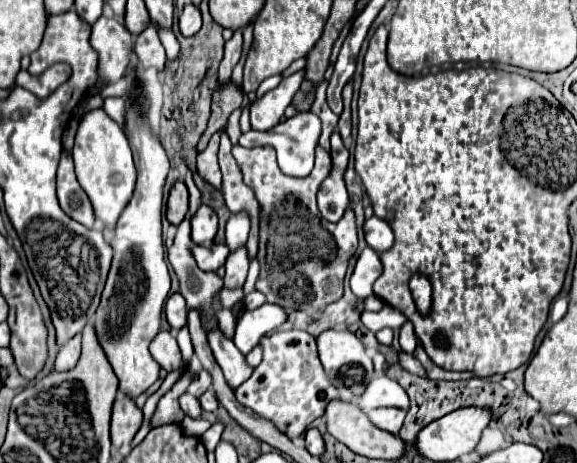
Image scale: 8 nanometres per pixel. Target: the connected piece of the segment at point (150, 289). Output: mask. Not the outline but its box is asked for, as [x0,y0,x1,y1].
[94,95,170,399]

